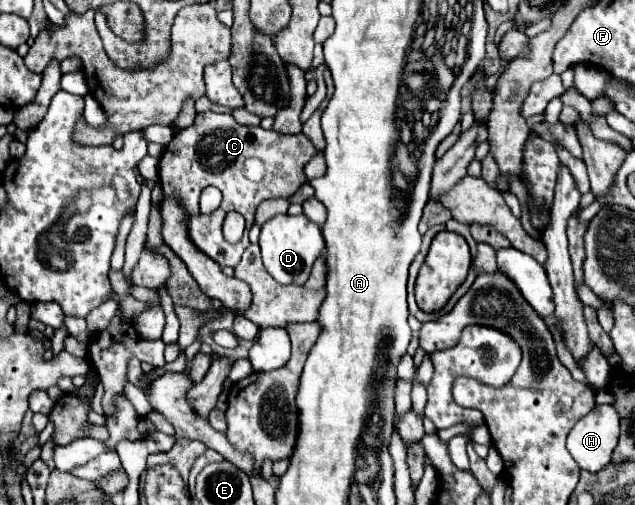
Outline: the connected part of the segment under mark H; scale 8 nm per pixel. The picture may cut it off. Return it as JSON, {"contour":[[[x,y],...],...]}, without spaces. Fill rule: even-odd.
{"contour":[[[597,404],[587,416],[583,416],[567,436],[567,450],[571,452],[573,460],[579,468],[589,472],[599,472],[611,462],[611,452],[617,446],[619,438],[619,414],[611,404]]]}

